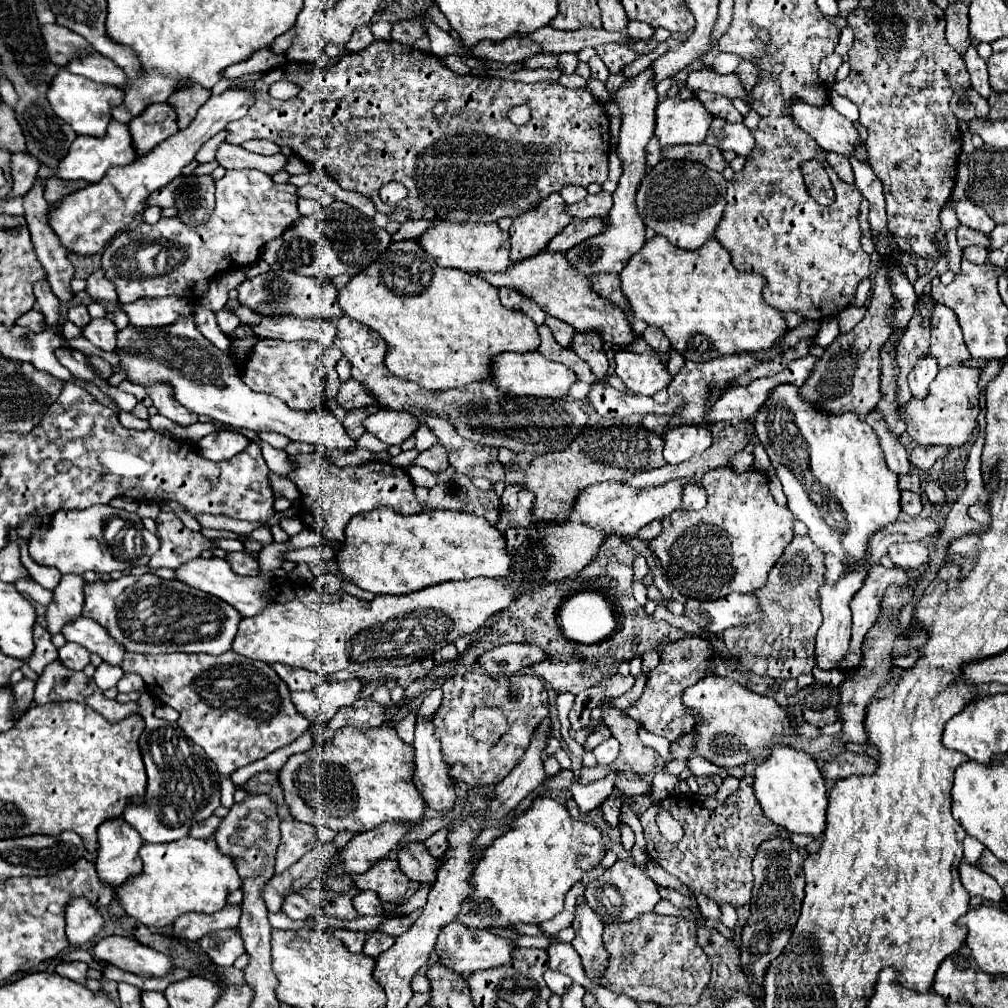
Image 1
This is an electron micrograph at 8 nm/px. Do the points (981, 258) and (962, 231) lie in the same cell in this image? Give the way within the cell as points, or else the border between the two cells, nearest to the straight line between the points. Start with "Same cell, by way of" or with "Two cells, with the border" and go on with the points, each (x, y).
Two cells, with the border (962, 249), (971, 246), (988, 248)

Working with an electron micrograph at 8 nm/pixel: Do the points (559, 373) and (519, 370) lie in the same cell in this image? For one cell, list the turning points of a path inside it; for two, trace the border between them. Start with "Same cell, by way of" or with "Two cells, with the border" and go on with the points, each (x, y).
Same cell, by way of (544, 378)

